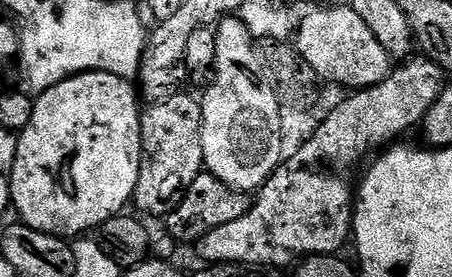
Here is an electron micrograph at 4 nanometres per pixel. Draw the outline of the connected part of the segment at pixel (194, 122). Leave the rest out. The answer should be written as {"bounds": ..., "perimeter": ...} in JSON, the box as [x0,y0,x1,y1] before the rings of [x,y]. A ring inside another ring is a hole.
{"bounds":[133,92,203,220],"perimeter":[[[188,92],[172,94],[162,102],[146,105],[141,112],[141,167],[139,168],[139,184],[133,193],[133,202],[142,210],[140,213],[154,214],[158,220],[173,213],[173,209],[183,200],[187,188],[201,173],[203,160],[203,140],[201,139],[201,103]]]}

